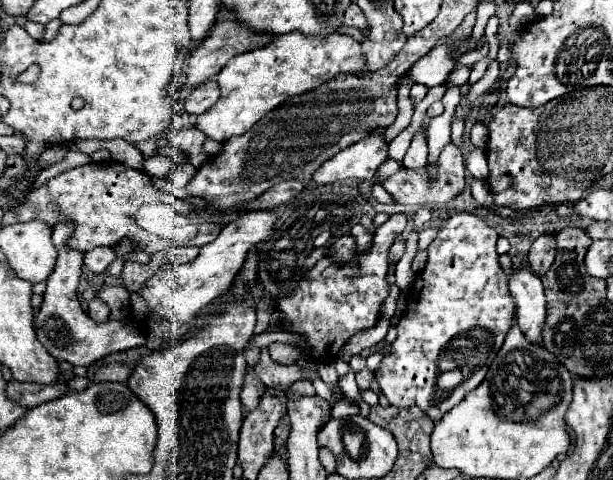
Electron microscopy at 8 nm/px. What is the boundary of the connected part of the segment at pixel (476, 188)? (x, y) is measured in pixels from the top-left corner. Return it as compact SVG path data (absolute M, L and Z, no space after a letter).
M476 179L471 183L471 193L479 204L489 204L494 202L493 193L489 191L487 183L481 180Z

